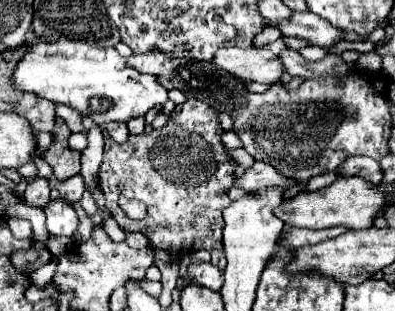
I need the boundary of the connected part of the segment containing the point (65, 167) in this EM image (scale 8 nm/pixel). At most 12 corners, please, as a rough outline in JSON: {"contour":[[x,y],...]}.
{"contour":[[65,123],[51,131],[53,143],[39,153],[59,181],[81,171],[81,153],[65,143]]}

